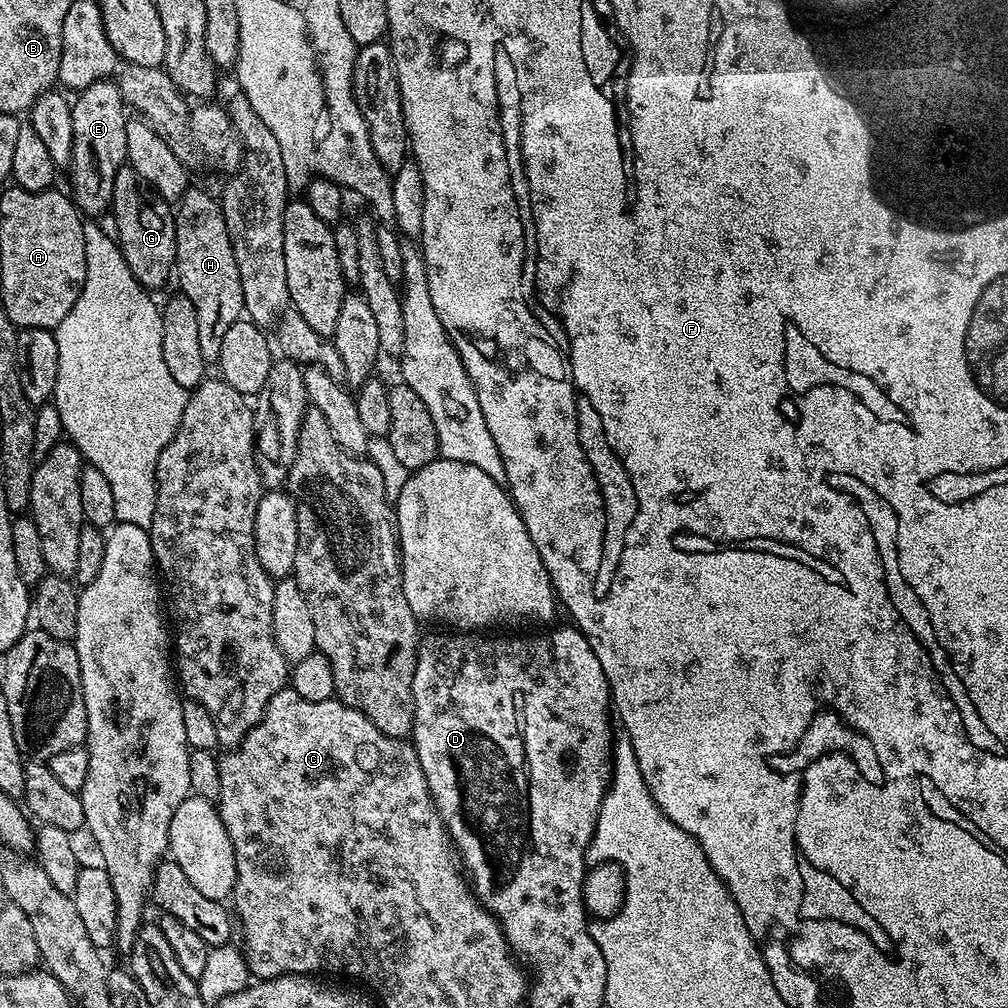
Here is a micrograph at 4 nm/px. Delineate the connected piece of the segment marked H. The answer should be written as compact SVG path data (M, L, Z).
M196 186L189 187L174 208L176 218L175 279L180 279L179 291L194 302L198 314L198 343L205 365L217 363L222 354L222 337L235 320L245 315L242 278L234 258L234 246L226 230L226 218L215 195Z

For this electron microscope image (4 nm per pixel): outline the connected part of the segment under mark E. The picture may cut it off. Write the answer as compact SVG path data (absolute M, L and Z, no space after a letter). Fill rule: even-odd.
M109 78L99 80L90 86L79 89L77 100L71 101L74 118L74 150L72 151L72 189L70 195L79 211L88 218L100 218L112 206L114 194L114 177L118 170L125 167L126 126L128 120L126 105L120 93L119 83Z

